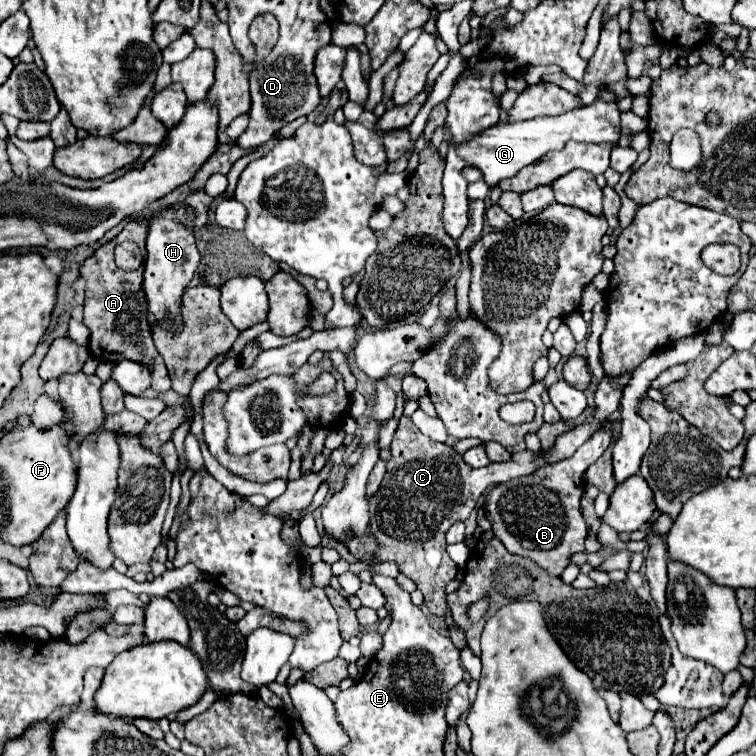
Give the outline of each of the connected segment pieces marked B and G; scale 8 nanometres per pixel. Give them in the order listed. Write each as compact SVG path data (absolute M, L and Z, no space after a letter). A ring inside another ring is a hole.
M602 428L594 432L594 436L582 444L572 458L540 468L530 476L514 478L488 492L484 504L486 518L492 522L494 536L506 546L508 552L534 560L552 576L562 574L562 570L568 566L570 554L584 552L588 528L580 512L580 498L584 492L582 474L604 454L610 442L612 430Z
M594 100L590 106L576 108L574 112L566 112L564 116L556 118L538 118L538 120L526 120L526 122L506 122L490 126L478 134L474 134L470 140L454 142L454 138L448 140L448 148L452 148L464 162L474 164L482 170L484 180L488 186L496 186L498 180L516 176L524 166L540 160L546 152L562 148L568 140L576 142L612 142L618 144L622 136L620 126L620 110L616 102L604 102Z

